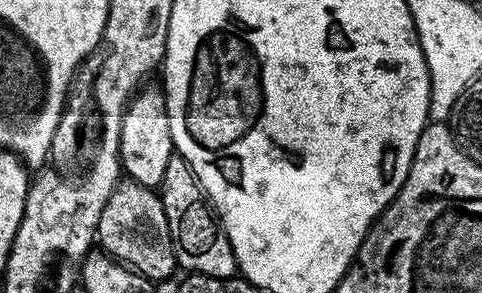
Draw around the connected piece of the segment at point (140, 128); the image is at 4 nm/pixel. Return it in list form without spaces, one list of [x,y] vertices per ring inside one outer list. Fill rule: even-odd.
[[[159,86],[148,87],[132,96],[121,121],[120,165],[123,174],[138,181],[138,185],[159,188],[162,177],[166,177],[166,164],[174,153],[170,137],[170,117],[164,104],[164,92]]]

